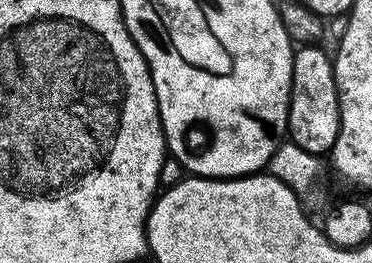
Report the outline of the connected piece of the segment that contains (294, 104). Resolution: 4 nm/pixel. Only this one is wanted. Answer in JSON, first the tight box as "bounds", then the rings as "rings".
{"bounds":[288,45,341,155],"rings":[[[309,45],[293,54],[293,91],[289,95],[288,140],[295,142],[303,151],[314,155],[328,154],[333,148],[339,127],[341,112],[337,102],[337,79],[333,70],[333,57],[323,50]]]}

